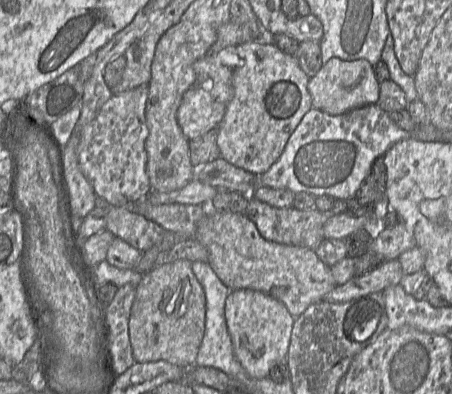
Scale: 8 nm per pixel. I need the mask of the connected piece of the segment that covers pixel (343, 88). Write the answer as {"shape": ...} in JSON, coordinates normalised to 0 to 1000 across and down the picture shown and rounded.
{"shape":[[[737,145],[684,198],[681,228],[690,272],[730,292],[754,292],[774,279],[832,264],[838,249],[838,208],[827,170],[808,150],[761,155]]]}

